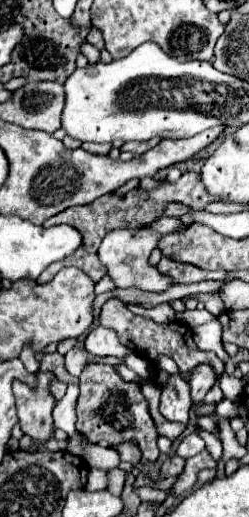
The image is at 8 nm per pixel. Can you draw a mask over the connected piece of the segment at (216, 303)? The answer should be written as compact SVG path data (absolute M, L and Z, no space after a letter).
M203 293L199 295L199 301L205 305L205 309L209 309L213 315L221 315L225 311L223 307L223 301L217 293Z

